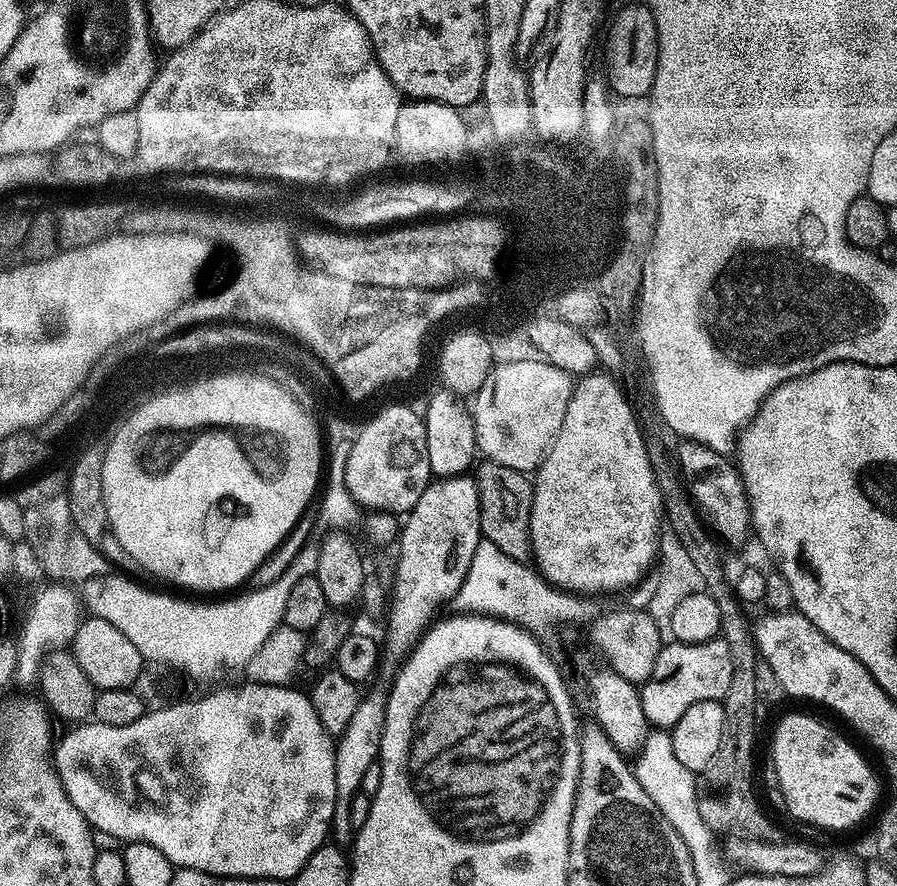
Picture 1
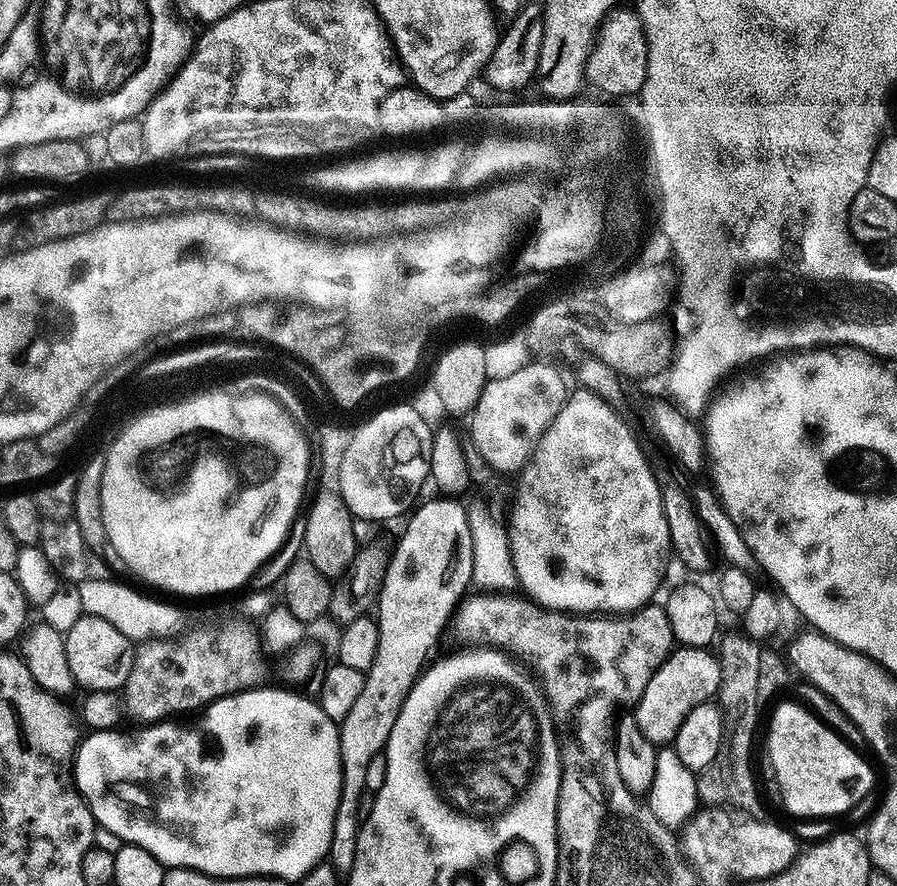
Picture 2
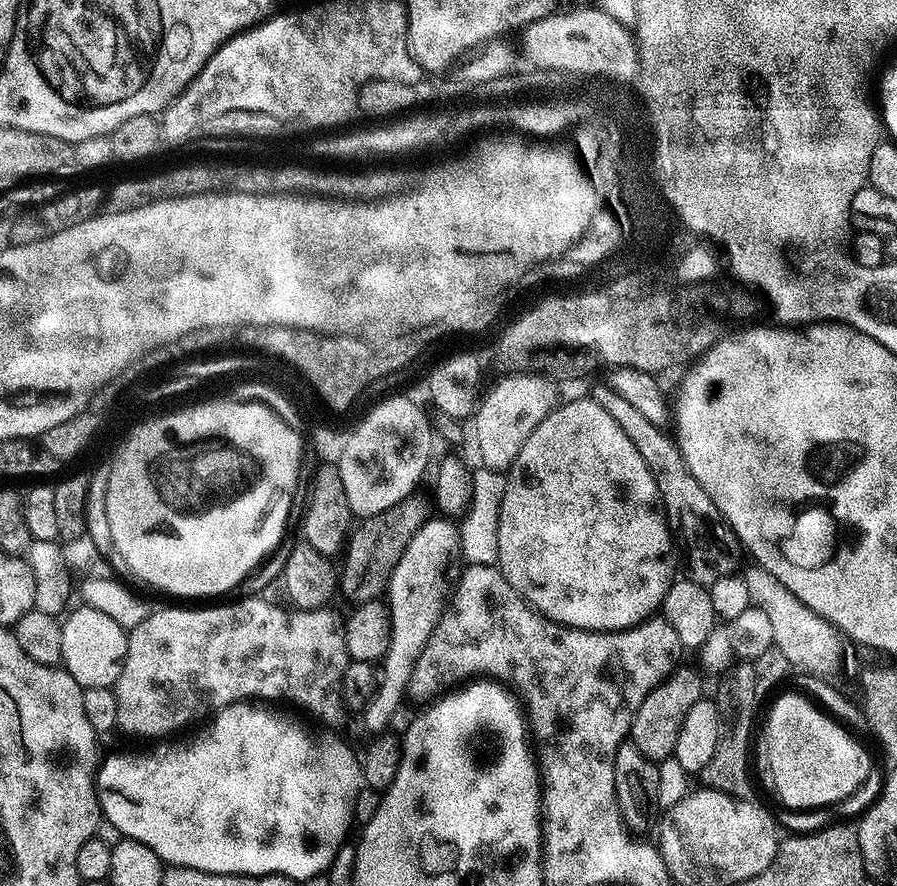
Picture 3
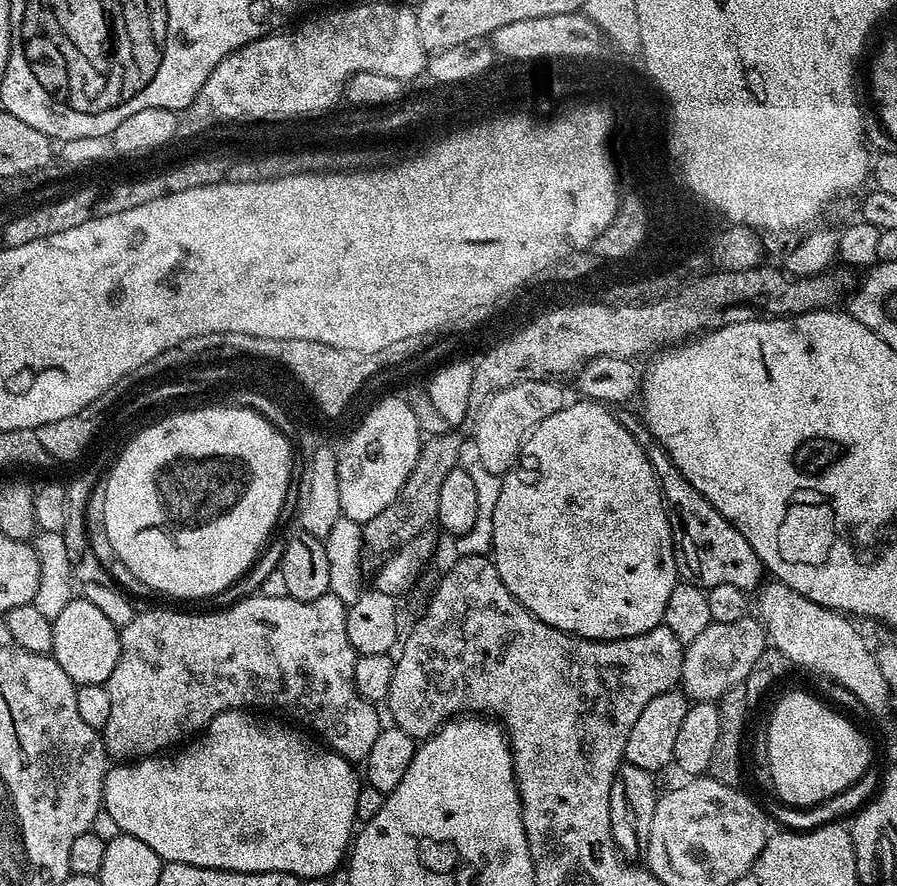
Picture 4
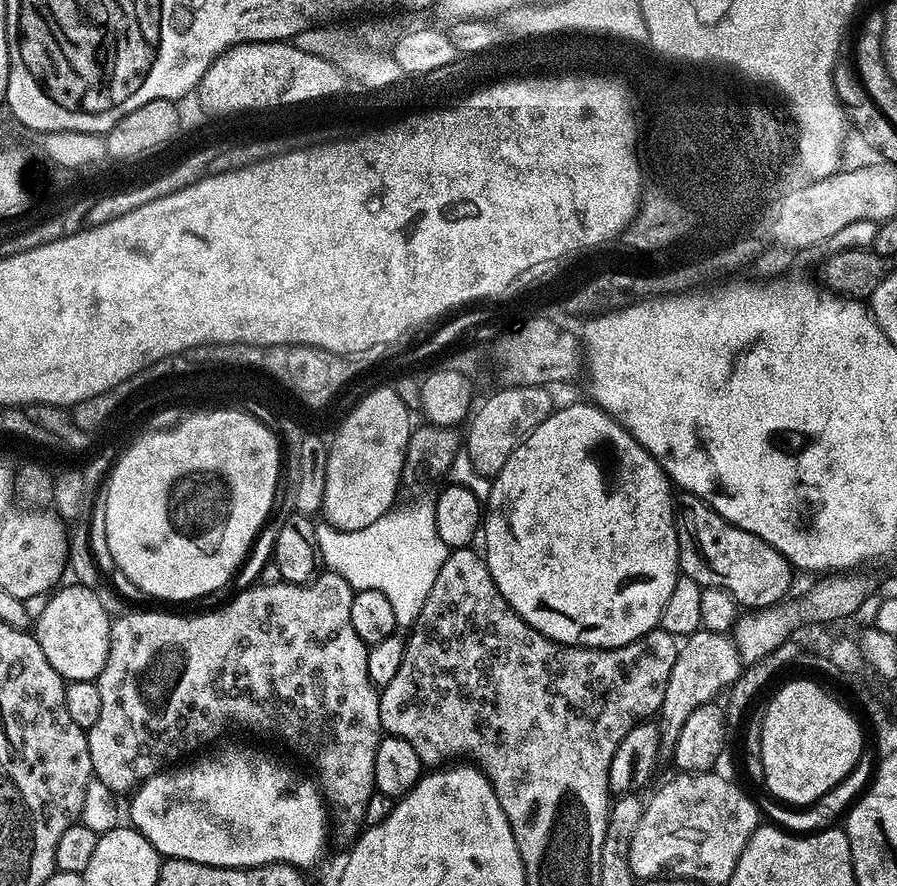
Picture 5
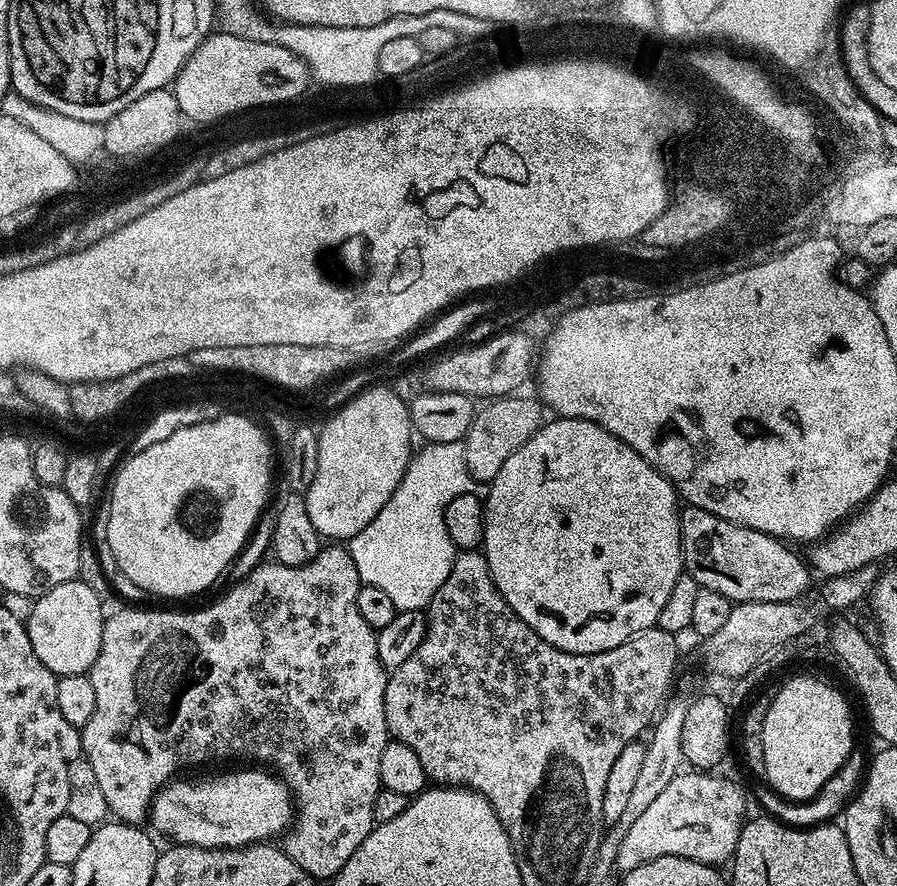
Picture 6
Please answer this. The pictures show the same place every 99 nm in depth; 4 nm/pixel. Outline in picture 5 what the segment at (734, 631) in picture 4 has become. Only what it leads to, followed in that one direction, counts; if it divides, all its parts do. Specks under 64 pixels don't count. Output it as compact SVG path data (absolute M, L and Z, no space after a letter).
M700 629L694 635L687 637L683 644L677 649L674 667L670 672L670 679L666 684L666 693L662 706L656 718L660 734L660 752L663 757L671 757L673 748L677 744L679 731L682 730L683 723L690 718L690 714L704 704L713 703L721 691L721 694L735 683L744 669L743 660L737 652L737 646L733 637L725 633L706 631Z

